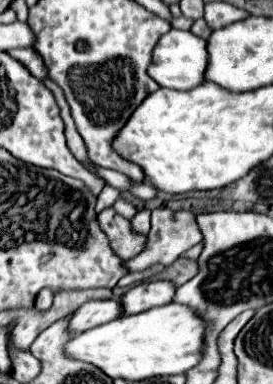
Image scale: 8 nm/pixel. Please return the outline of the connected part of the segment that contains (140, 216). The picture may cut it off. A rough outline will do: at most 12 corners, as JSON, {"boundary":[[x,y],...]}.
{"boundary":[[150,210],[133,216],[133,228],[141,234],[150,230]]}

